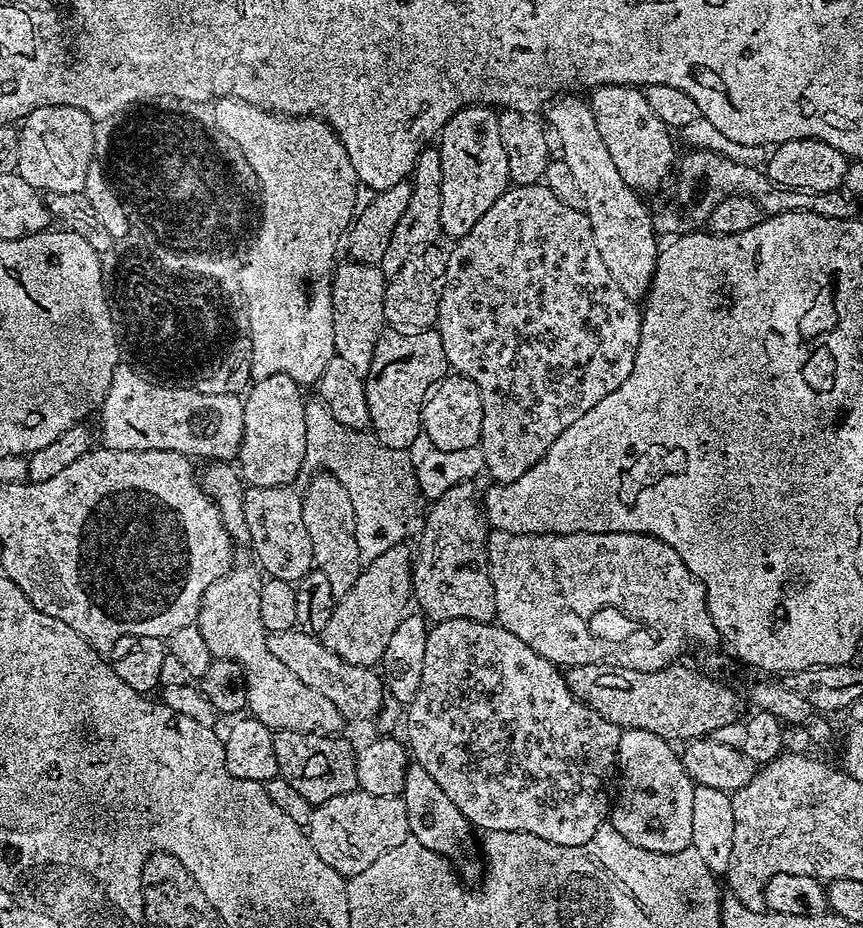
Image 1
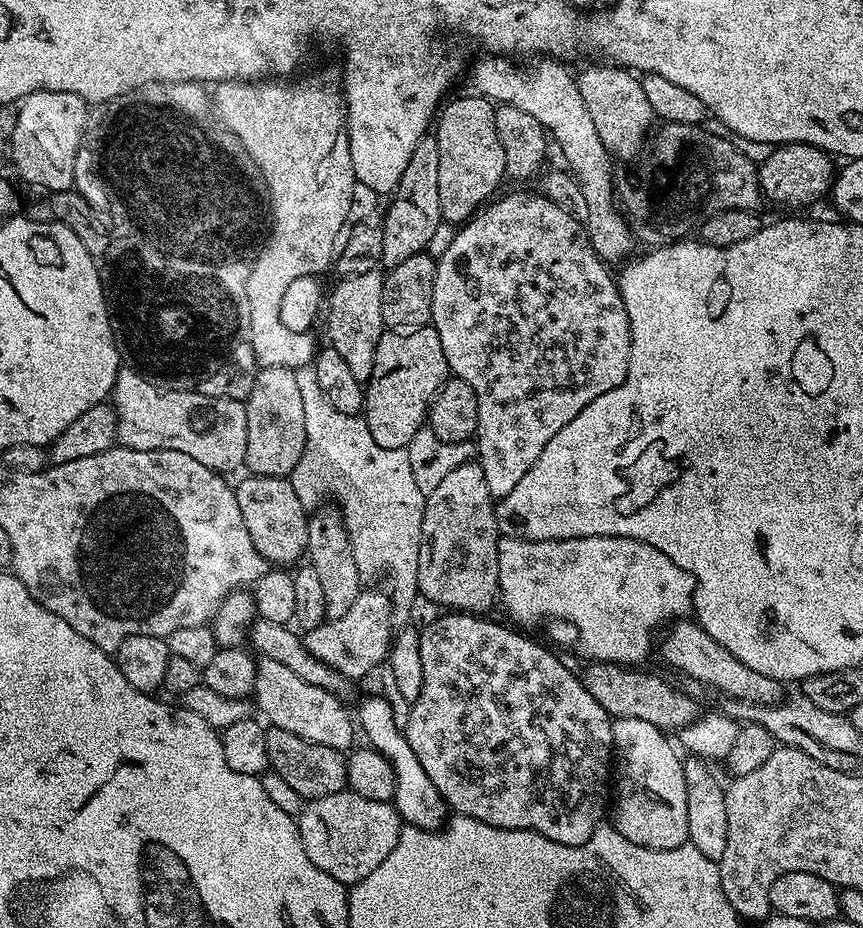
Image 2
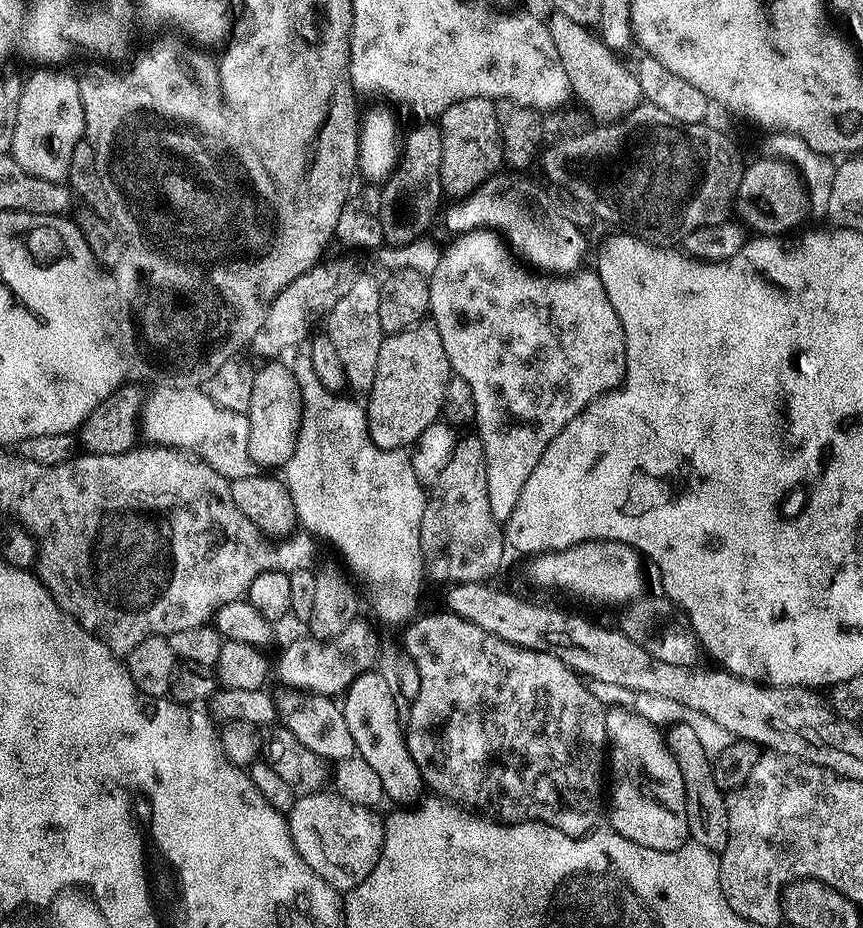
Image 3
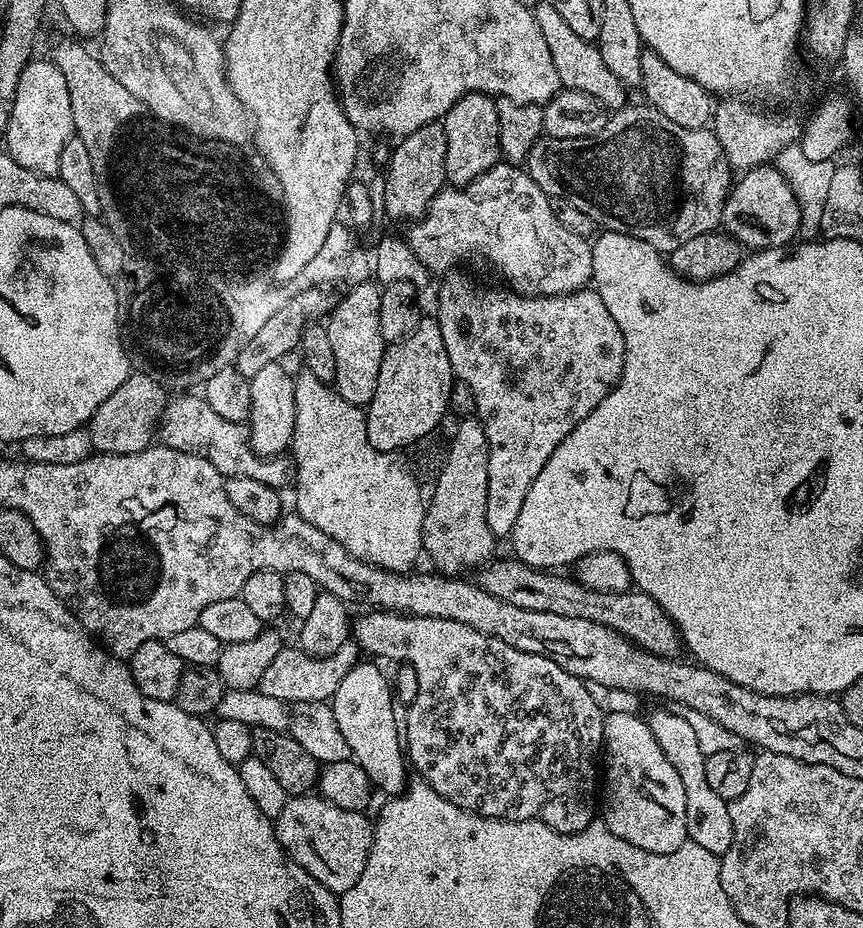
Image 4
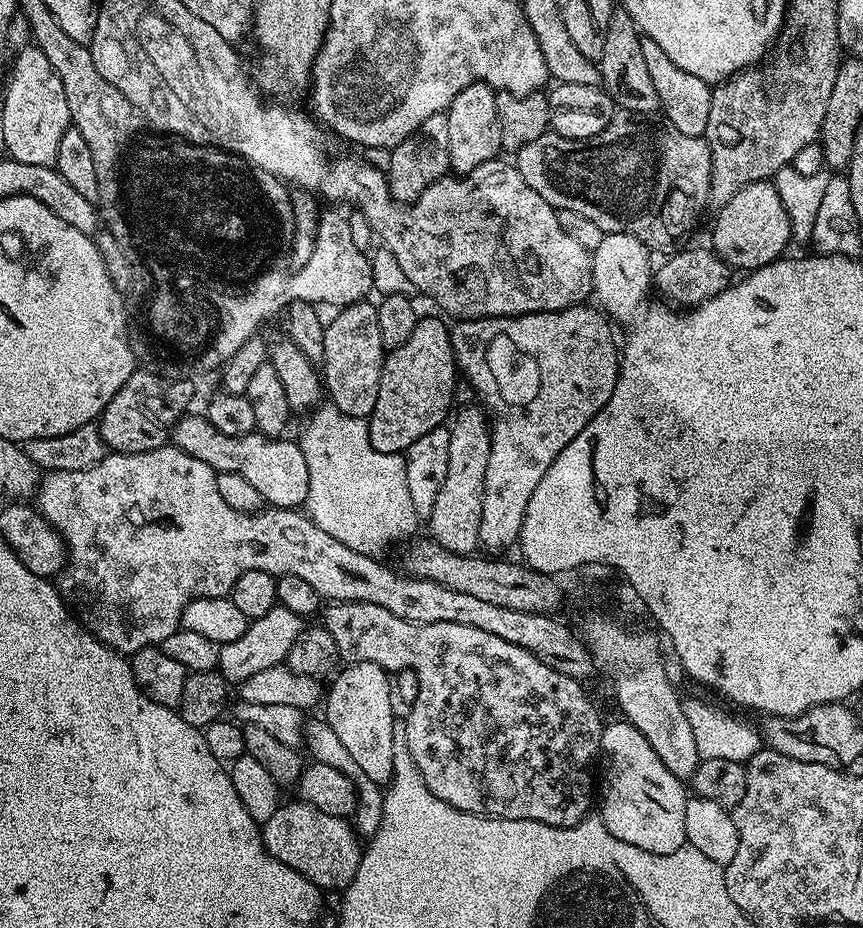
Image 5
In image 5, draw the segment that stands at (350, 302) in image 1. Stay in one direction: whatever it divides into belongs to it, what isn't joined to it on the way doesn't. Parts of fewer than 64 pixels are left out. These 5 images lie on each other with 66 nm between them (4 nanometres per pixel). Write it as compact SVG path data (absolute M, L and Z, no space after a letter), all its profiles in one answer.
M367 299L357 304L345 304L331 321L327 321L324 330L324 362L322 365L322 388L327 399L342 410L343 414L369 417L374 410L374 402L378 402L378 382L382 382L382 366L386 349L382 342L382 334L378 331L378 314L376 304Z

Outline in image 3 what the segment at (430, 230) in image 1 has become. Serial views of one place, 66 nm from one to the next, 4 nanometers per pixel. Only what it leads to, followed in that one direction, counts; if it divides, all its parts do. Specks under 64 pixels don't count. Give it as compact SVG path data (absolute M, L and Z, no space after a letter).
M420 122L420 125L409 134L403 137L402 151L399 153L395 170L383 181L380 191L380 214L378 221L380 230L384 235L383 243L388 246L401 246L413 244L415 240L421 239L424 232L432 224L436 211L440 208L442 201L442 189L440 186L440 167L442 166L442 134L439 127L432 122Z

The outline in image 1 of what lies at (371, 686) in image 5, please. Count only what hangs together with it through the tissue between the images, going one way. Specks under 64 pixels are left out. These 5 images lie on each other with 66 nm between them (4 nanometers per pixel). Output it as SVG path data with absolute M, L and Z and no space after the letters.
M409 763L402 795L410 818L410 833L414 839L422 842L426 850L434 850L440 856L447 856L449 861L457 862L456 860L462 859L472 840L474 828L464 817L462 810L458 810L458 806L454 806L454 802L446 798L442 786L438 786L438 782L434 782L434 778L430 778L430 774L426 774L420 764Z

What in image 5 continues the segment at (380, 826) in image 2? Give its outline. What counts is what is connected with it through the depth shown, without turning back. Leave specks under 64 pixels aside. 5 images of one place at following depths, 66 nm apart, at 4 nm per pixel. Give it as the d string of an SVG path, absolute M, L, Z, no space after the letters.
M303 802L295 803L281 803L280 809L262 825L266 850L275 860L290 866L295 872L302 874L311 884L315 884L321 890L329 890L328 888L343 890L347 888L350 882L354 882L354 874L358 874L362 855L362 840L355 827L345 817L326 814L322 810Z

